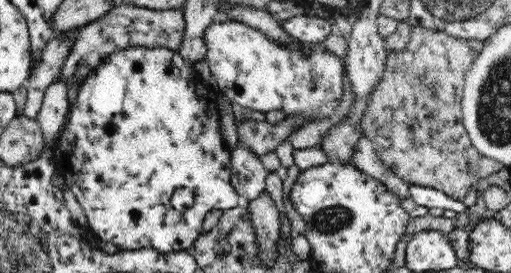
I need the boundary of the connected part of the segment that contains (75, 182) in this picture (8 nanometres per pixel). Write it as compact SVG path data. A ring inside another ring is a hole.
M163 46L153 48L132 47L112 53L103 64L97 66L96 72L89 75L80 85L78 96L73 104L70 122L61 135L53 143L56 171L65 180L65 187L73 191L79 204L87 216L88 226L98 241L111 241L119 246L120 251L155 250L167 254L173 252L190 251L192 244L203 233L201 225L205 216L212 209L231 210L239 207L243 201L240 195L231 186L230 153L221 136L219 124L220 111L216 93L203 85L201 77L179 54L179 51L170 50ZM187 188L193 192L195 203L185 211L175 211L170 200L176 189Z

